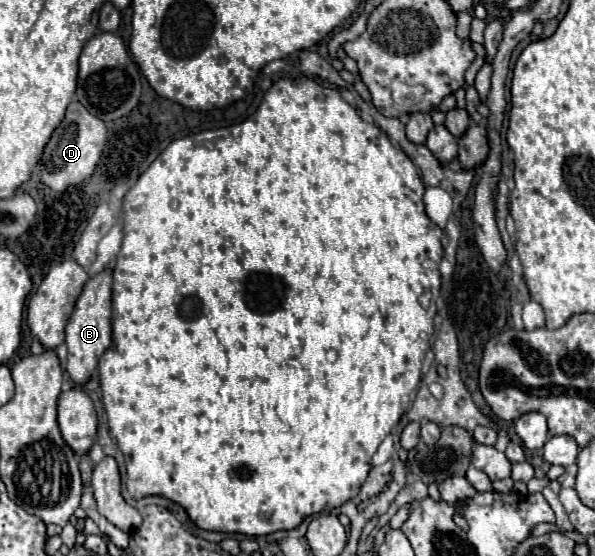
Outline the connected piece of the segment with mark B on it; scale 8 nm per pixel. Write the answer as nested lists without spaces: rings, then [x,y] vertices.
[[[106,266],[96,276],[88,278],[84,284],[74,312],[66,324],[66,346],[68,346],[68,374],[74,380],[74,384],[84,384],[90,374],[94,372],[98,358],[108,350],[110,336],[112,336],[112,268]]]

